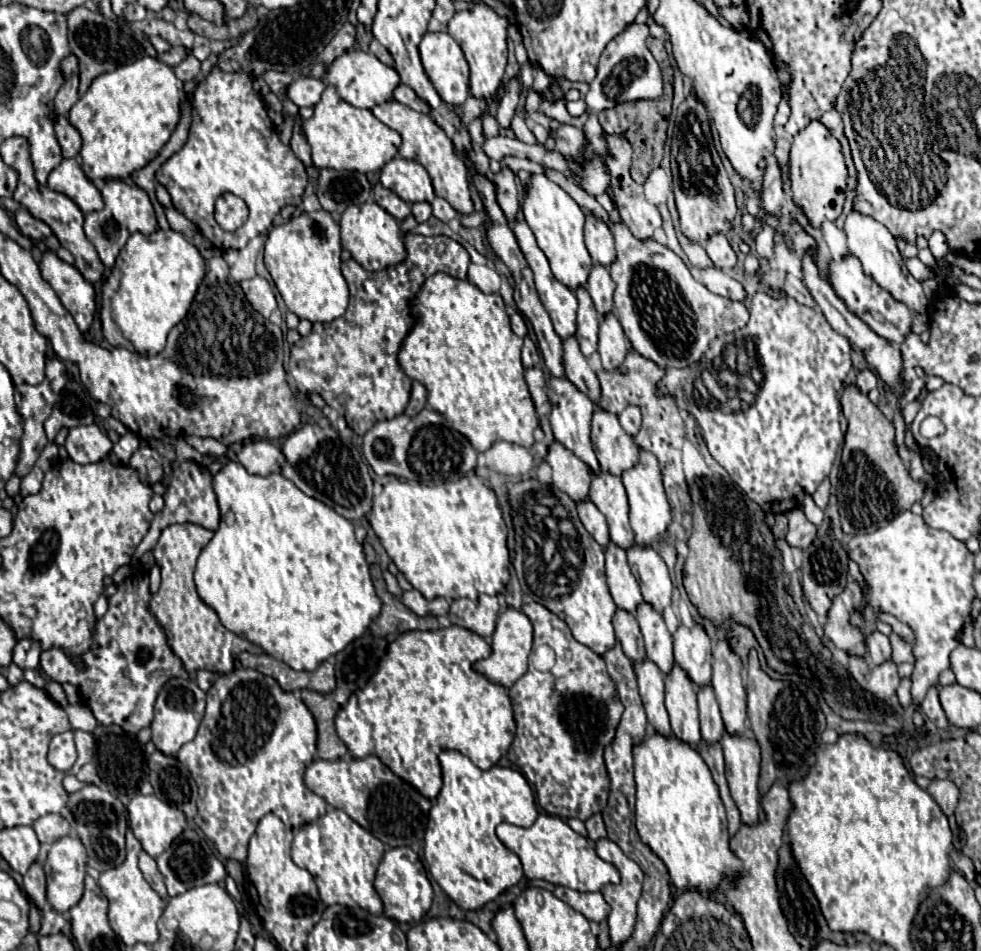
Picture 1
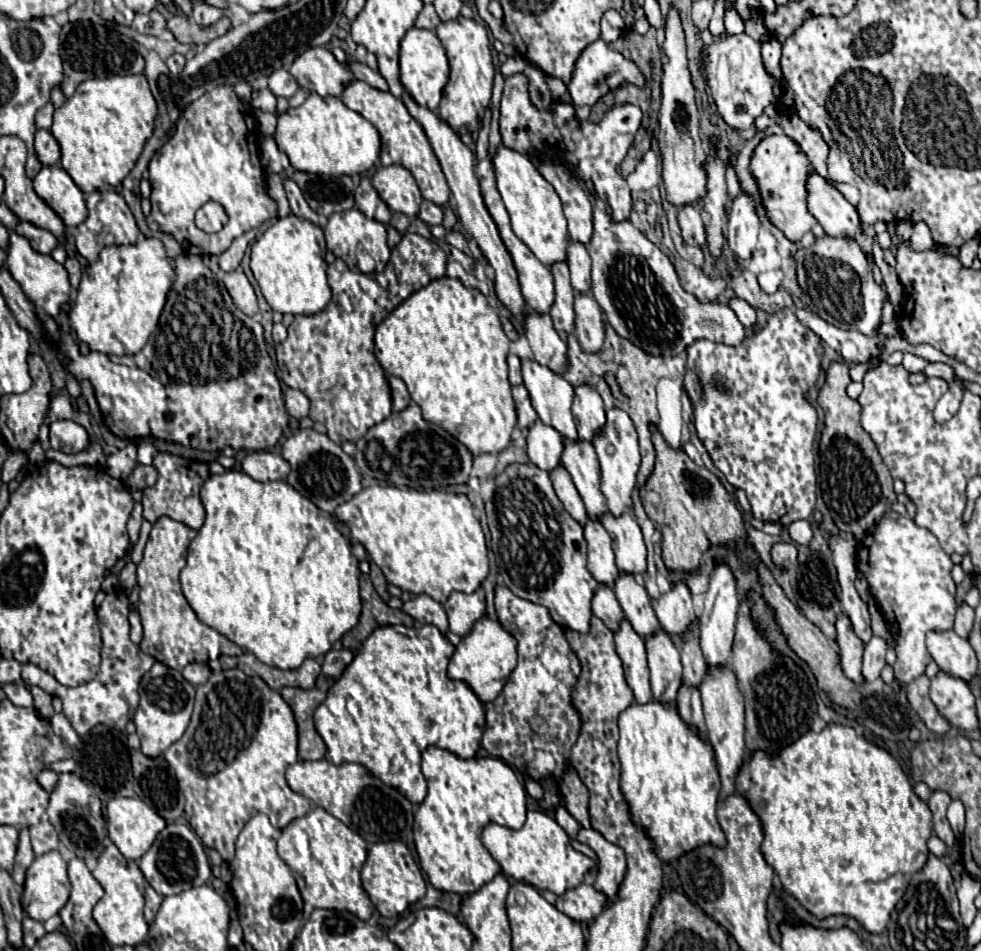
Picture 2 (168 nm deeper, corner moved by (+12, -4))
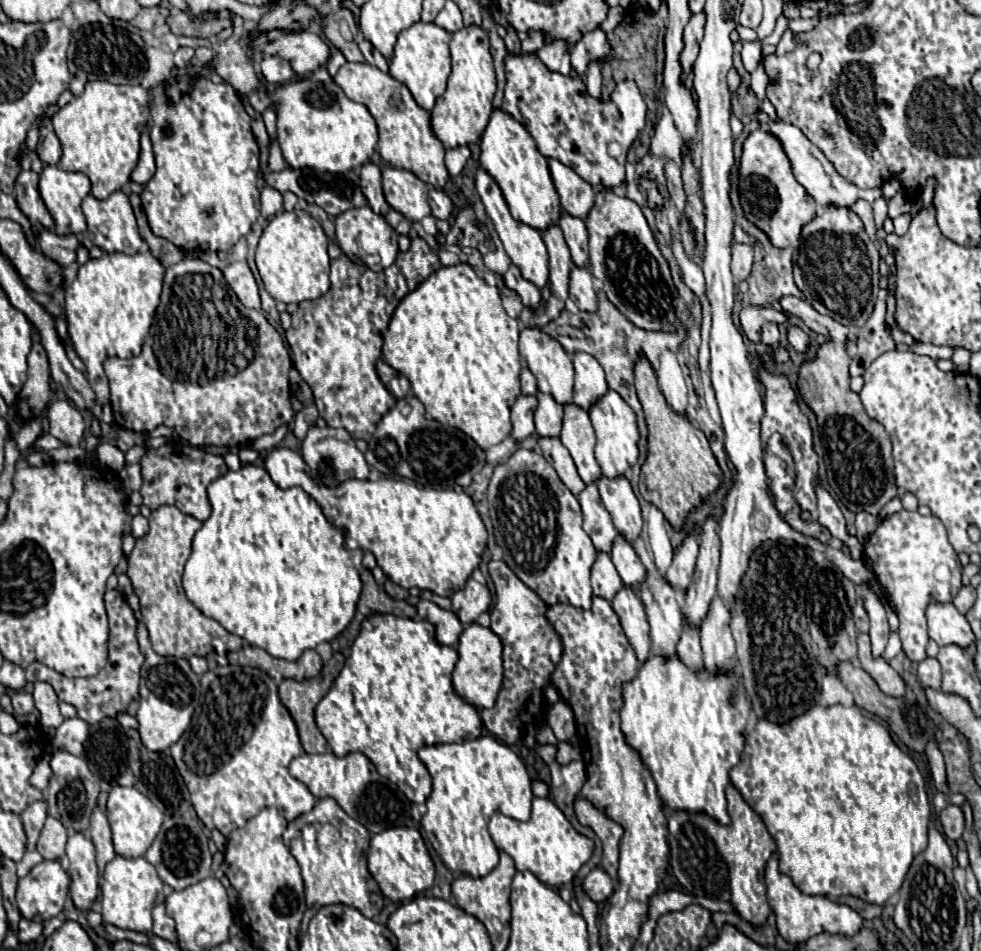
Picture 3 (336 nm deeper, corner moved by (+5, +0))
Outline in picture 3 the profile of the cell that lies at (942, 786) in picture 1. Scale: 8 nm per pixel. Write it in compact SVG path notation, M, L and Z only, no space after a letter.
M948 806L940 812L938 816L940 824L942 824L942 830L948 838L952 840L958 840L962 836L962 830L964 830L964 816L962 816L962 810L958 806Z

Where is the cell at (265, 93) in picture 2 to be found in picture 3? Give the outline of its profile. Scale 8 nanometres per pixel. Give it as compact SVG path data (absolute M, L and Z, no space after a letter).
M268 108L262 116L264 116L268 138L270 138L270 142L274 142L276 140L276 112L274 112L274 108Z

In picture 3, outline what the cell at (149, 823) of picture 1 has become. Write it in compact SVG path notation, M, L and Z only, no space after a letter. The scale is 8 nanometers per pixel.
M114 786L110 790L106 808L108 808L108 822L112 828L112 842L116 854L124 858L144 856L162 826L162 812L152 804L150 798L140 794L136 788L126 788L126 786Z

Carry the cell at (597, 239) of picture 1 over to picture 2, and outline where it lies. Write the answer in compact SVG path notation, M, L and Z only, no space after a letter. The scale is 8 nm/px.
M541 164L539 172L555 188L563 202L563 212L569 222L569 238L589 244L593 232L593 206L585 188L579 184L579 180L567 174L563 166Z

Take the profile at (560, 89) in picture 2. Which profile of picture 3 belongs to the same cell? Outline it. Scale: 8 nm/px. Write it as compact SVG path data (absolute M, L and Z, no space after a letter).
M552 40L544 48L538 50L538 58L554 72L570 74L570 52L566 48L566 40Z

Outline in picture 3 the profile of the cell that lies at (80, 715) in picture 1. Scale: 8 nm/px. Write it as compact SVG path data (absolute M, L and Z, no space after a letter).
M68 718L68 720L64 720L58 726L56 738L52 740L52 750L66 748L68 752L80 756L84 753L84 742L89 737L90 724L86 724L86 720L82 720L82 718Z

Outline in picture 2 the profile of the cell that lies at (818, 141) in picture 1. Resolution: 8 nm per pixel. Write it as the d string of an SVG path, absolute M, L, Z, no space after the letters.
M785 134L767 136L765 140L761 140L761 144L753 152L751 172L759 182L761 198L771 222L779 230L783 230L783 234L789 240L793 242L801 240L803 234L817 224L815 216L811 216L807 208L807 172L815 172L807 154L801 150L801 146L793 138Z

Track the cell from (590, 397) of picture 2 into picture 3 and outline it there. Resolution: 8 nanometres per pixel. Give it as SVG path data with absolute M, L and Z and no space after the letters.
M576 352L572 356L574 364L574 404L590 408L606 390L604 370L598 360L586 352Z

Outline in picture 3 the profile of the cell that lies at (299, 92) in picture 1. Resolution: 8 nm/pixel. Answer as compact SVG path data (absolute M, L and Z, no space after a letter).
M266 56L262 60L262 66L260 66L264 78L272 84L286 84L294 78L294 72L290 68L290 64L278 56Z

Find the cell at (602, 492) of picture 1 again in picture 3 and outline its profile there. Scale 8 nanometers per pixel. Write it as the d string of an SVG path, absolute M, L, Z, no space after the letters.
M564 404L564 418L562 418L562 432L560 432L562 444L572 454L580 478L588 482L596 482L600 476L598 462L594 458L594 428L590 424L588 412L584 408L578 408L578 404Z

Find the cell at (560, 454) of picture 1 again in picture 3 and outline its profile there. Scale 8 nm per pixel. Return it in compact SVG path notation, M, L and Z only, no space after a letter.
M536 392L536 412L534 412L534 424L538 436L558 436L562 428L562 406L544 392Z

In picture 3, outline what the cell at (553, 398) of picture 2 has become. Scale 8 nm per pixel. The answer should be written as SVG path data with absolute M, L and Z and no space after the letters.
M522 328L520 330L520 354L526 360L530 372L536 376L538 380L538 388L546 394L552 394L556 402L560 404L568 404L572 402L572 384L574 384L574 366L570 356L566 354L566 350L562 348L562 344L558 344L558 340L554 340L550 334L546 334L540 328Z

